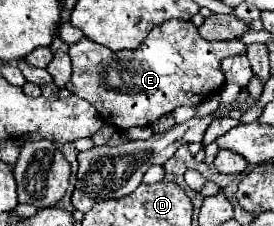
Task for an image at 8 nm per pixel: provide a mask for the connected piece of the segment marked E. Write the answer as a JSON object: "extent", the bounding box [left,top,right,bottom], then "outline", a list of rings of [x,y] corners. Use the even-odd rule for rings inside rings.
{"extent":[67,19,247,131],"outline":[[[169,19],[167,23],[155,27],[143,39],[143,43],[135,51],[111,51],[103,45],[97,45],[95,41],[83,37],[79,43],[69,47],[69,57],[73,65],[71,81],[67,83],[67,89],[73,95],[79,95],[81,99],[87,99],[105,121],[113,121],[111,125],[119,131],[129,131],[131,127],[147,127],[155,123],[159,117],[173,113],[173,109],[181,105],[199,105],[209,93],[215,93],[223,87],[225,77],[221,71],[221,61],[229,55],[239,55],[239,51],[247,51],[247,45],[239,39],[233,41],[211,41],[207,43],[199,33],[197,27],[191,21],[181,19]]]}

